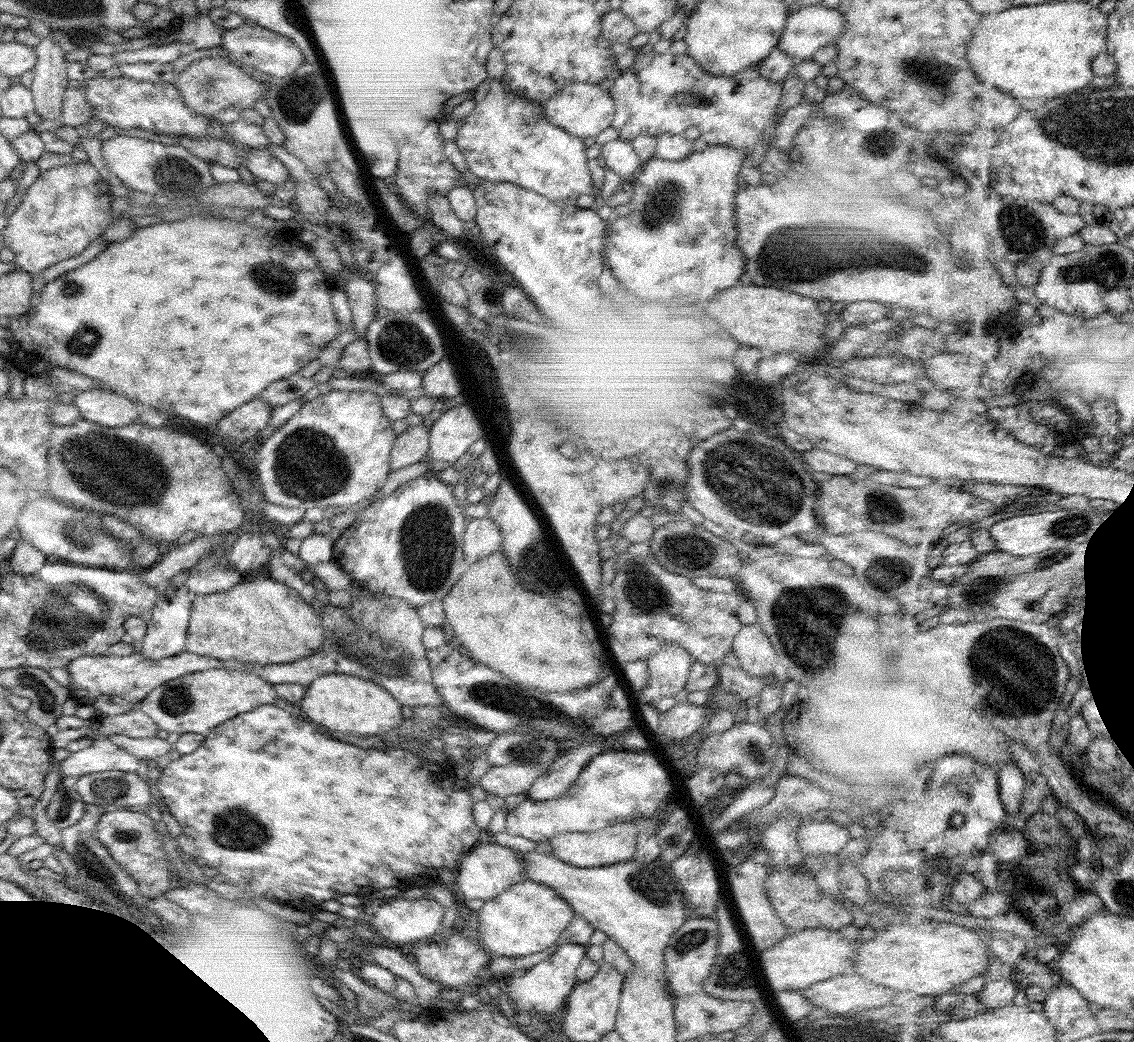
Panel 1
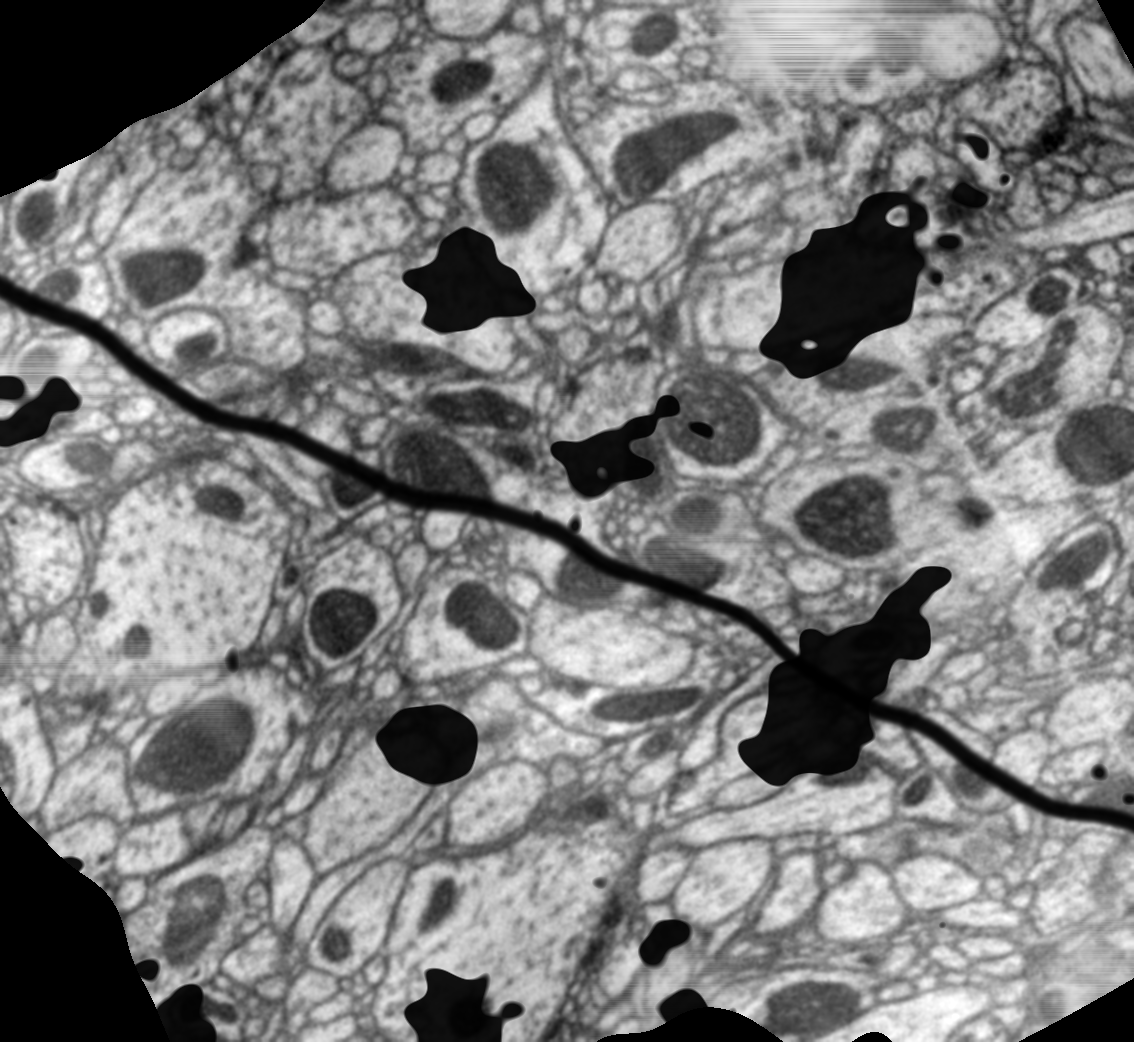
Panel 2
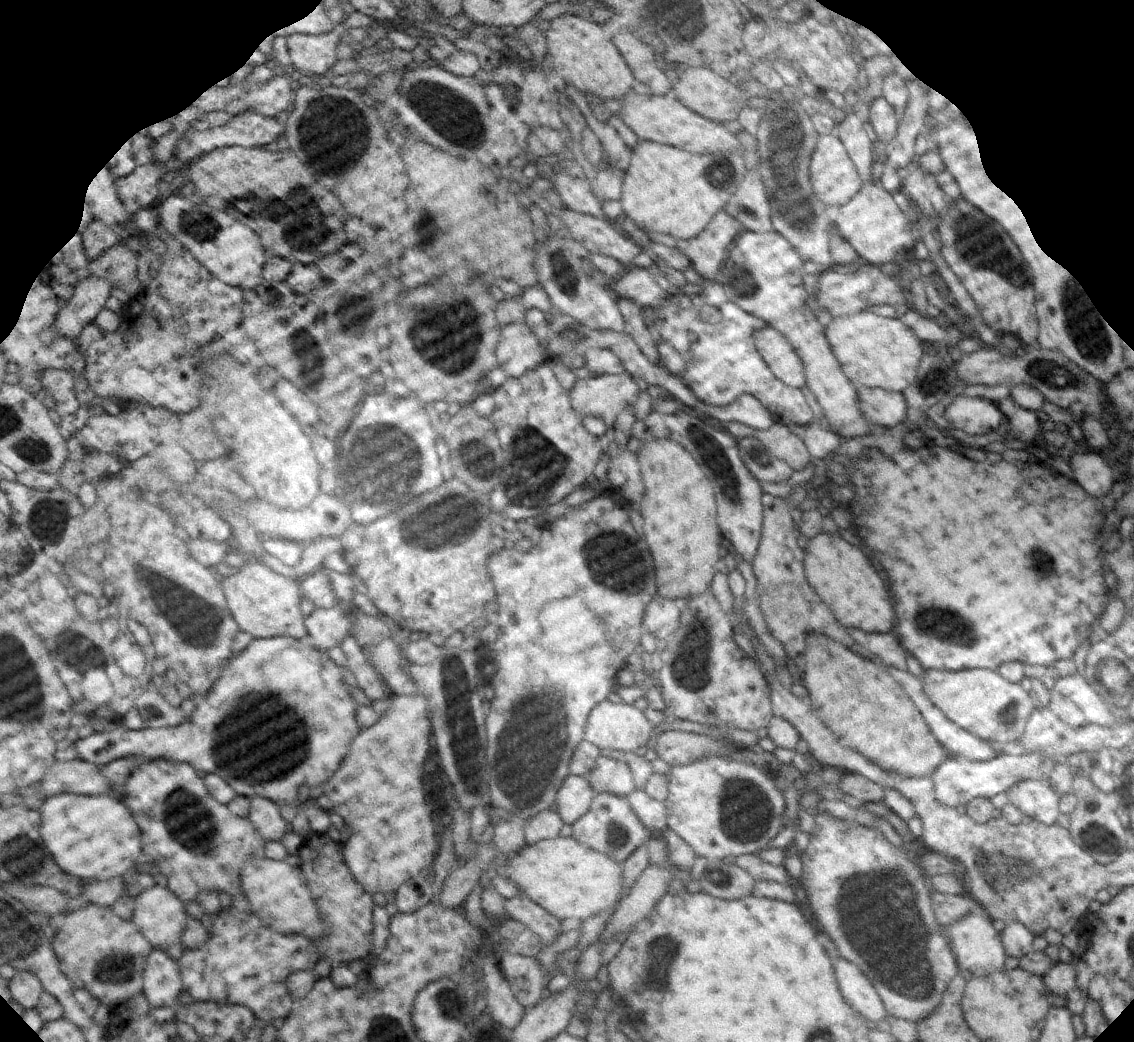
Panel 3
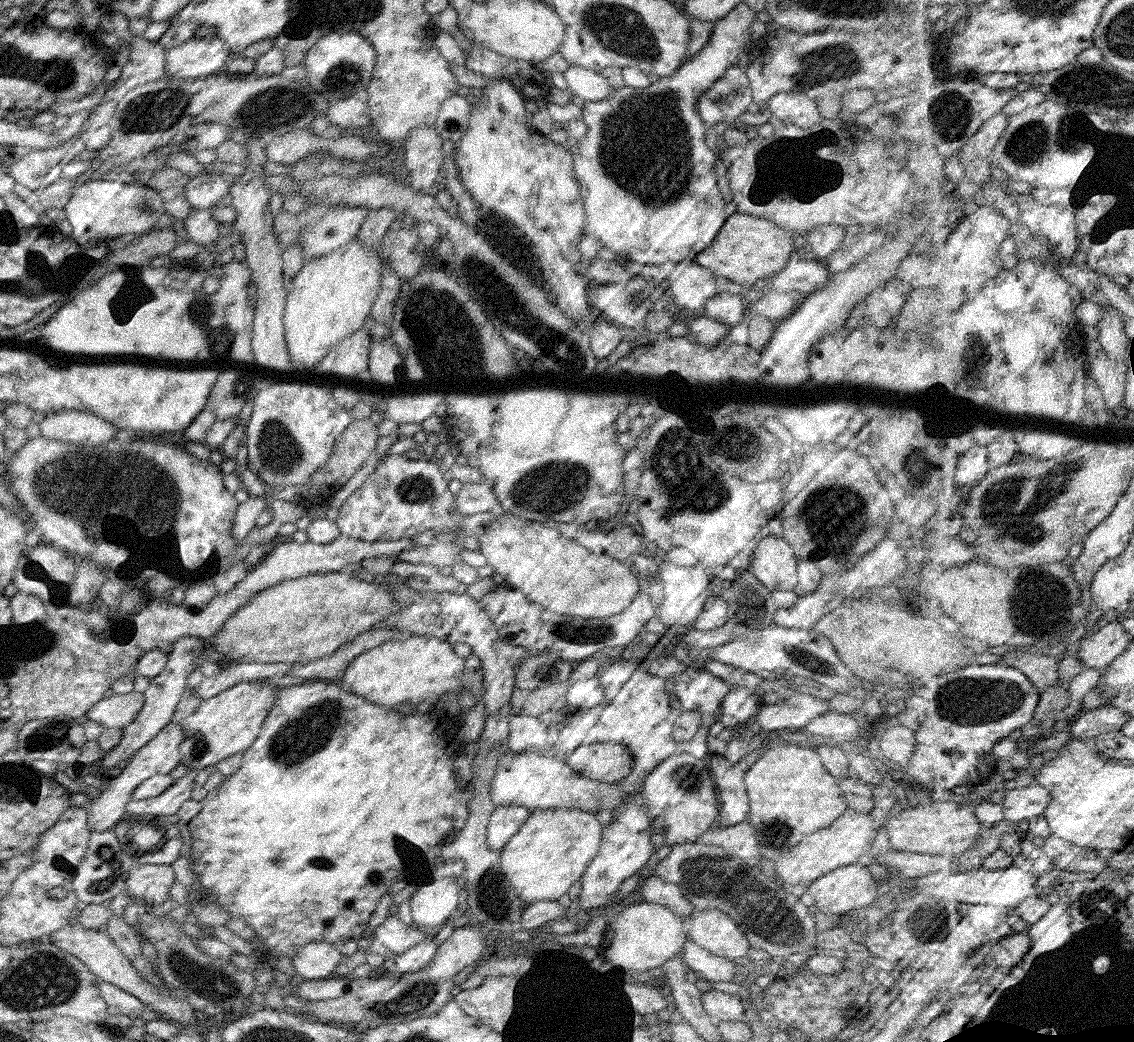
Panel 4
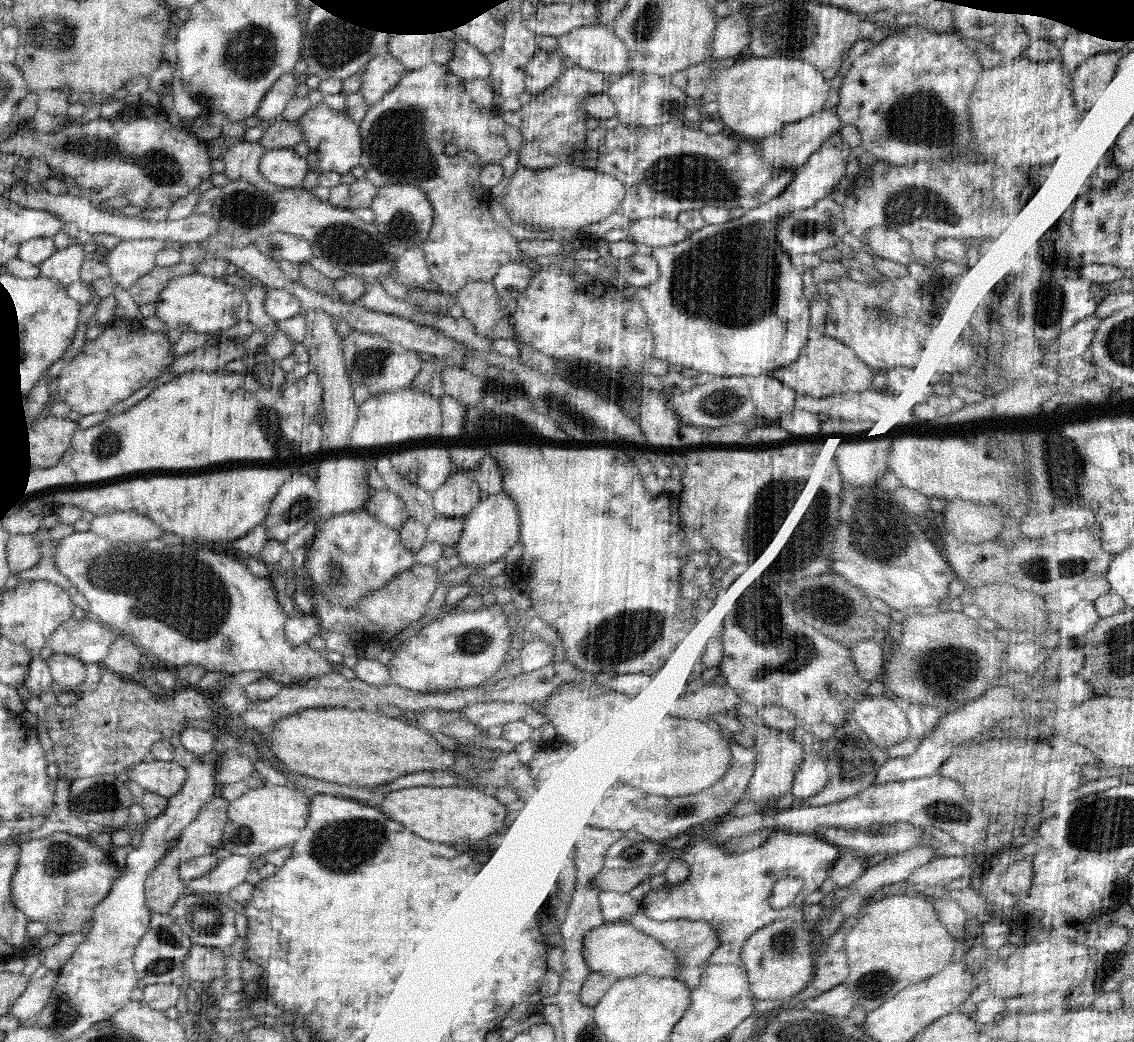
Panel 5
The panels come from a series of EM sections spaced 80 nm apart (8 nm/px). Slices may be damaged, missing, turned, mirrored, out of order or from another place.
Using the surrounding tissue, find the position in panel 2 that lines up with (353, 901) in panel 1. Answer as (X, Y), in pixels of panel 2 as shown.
(575, 989)

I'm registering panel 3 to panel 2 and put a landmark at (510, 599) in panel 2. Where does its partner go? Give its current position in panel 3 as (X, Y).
(669, 629)

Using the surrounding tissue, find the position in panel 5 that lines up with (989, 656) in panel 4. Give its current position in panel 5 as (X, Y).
(1127, 778)

